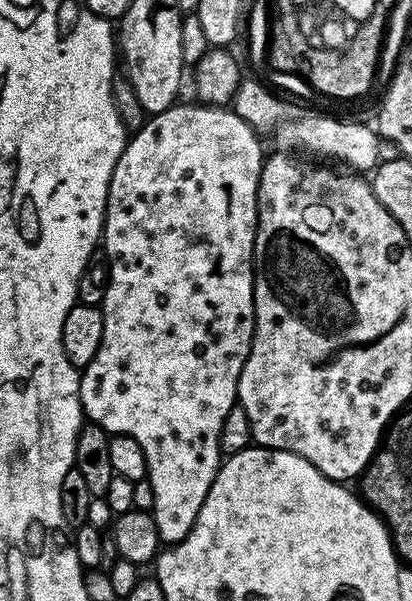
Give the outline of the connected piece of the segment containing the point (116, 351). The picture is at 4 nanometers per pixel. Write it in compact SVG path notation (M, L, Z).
M176 103L165 111L148 116L145 124L130 134L126 147L121 151L121 159L117 159L117 167L113 167L113 175L111 176L109 191L107 192L107 215L103 219L103 235L101 238L101 249L104 249L102 252L105 254L105 260L109 266L107 290L101 306L105 331L101 331L101 347L97 347L97 355L93 355L93 363L89 363L84 367L79 379L79 401L83 404L86 420L90 424L100 425L109 435L124 433L133 439L137 439L137 443L141 443L141 451L145 451L145 459L147 460L146 478L151 481L153 487L153 516L156 529L159 532L160 542L167 547L175 545L181 539L185 539L185 535L189 535L193 523L197 523L197 515L201 511L201 503L205 503L205 495L209 495L209 487L213 487L213 479L219 474L221 464L219 451L221 423L225 423L225 415L229 415L231 408L237 404L241 367L245 367L245 359L249 355L249 347L253 339L253 331L255 330L255 227L259 219L259 176L263 170L263 162L265 160L265 152L263 153L262 147L259 146L261 137L260 134L252 131L249 123L245 123L245 119L241 119L235 114L234 108L202 103L194 104L182 105L182 103Z

